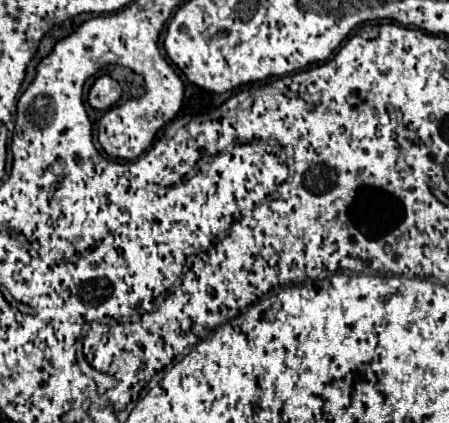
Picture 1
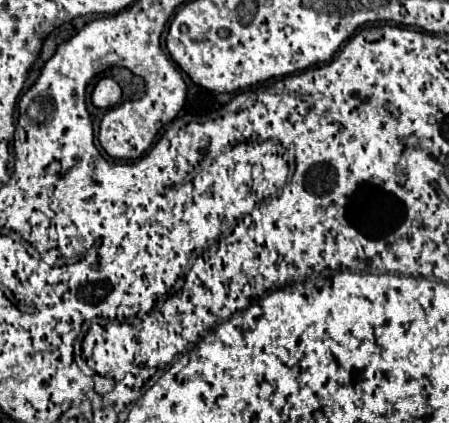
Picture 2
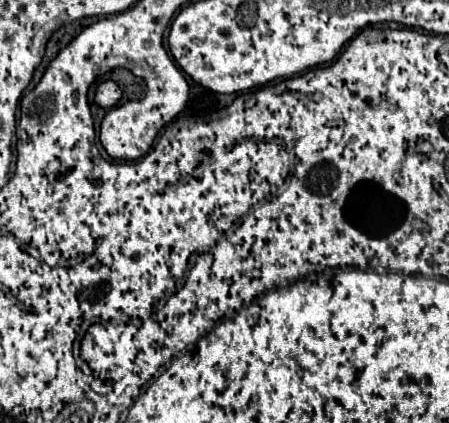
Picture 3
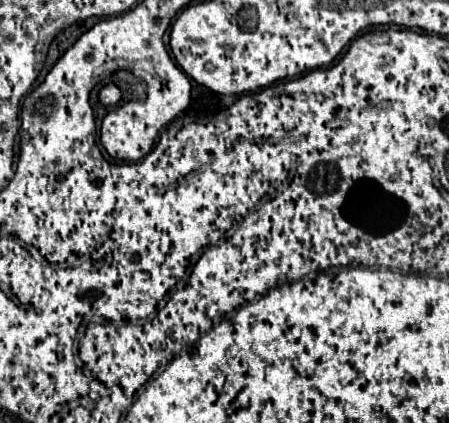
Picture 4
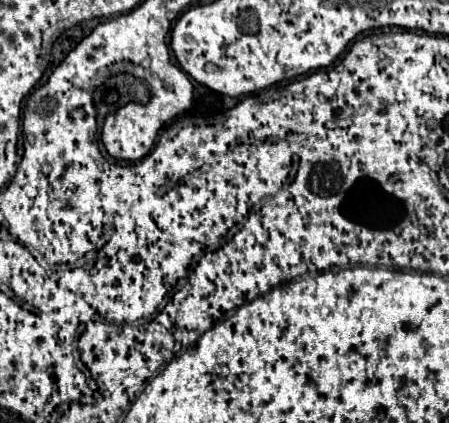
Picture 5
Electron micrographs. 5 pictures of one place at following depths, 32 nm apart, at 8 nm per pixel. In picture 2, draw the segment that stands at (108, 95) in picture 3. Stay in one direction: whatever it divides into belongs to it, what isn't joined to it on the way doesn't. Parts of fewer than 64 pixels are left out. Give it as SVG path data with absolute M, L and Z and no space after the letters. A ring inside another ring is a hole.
M102 78L102 80L98 80L98 84L94 86L92 96L90 96L90 102L92 102L96 108L112 108L114 104L118 104L120 94L122 94L122 92L120 92L118 82L114 82L112 78Z

